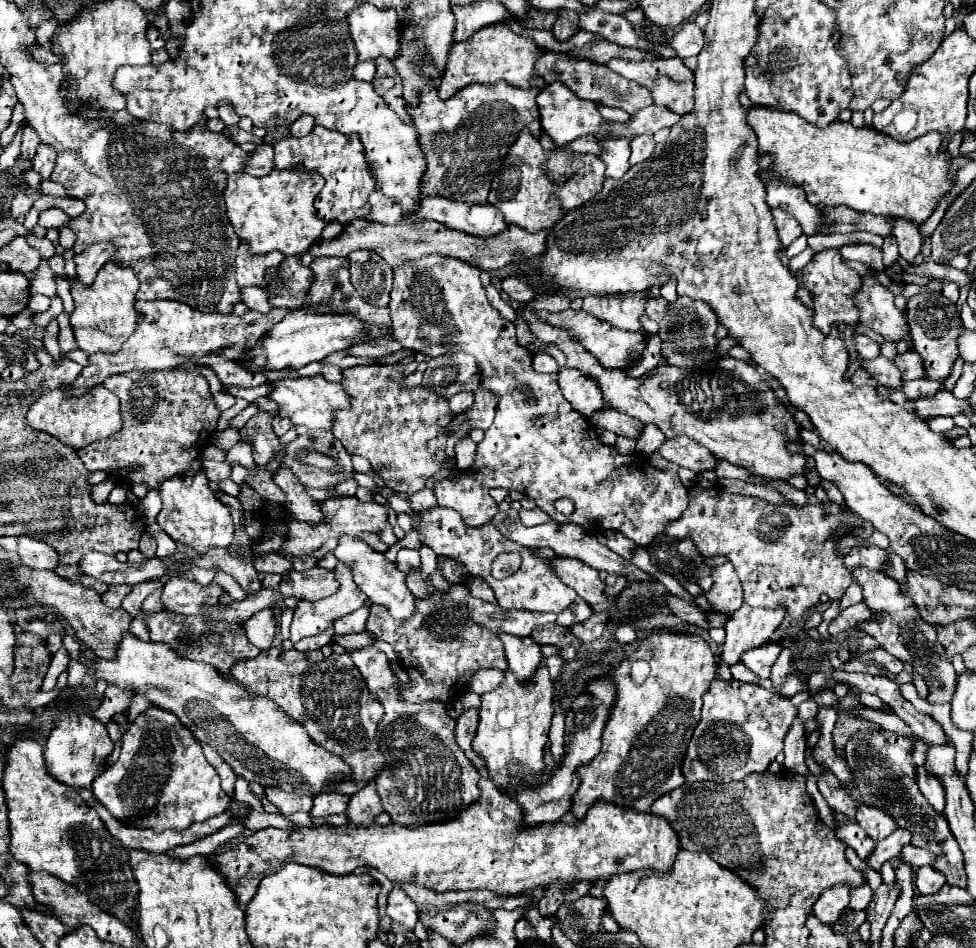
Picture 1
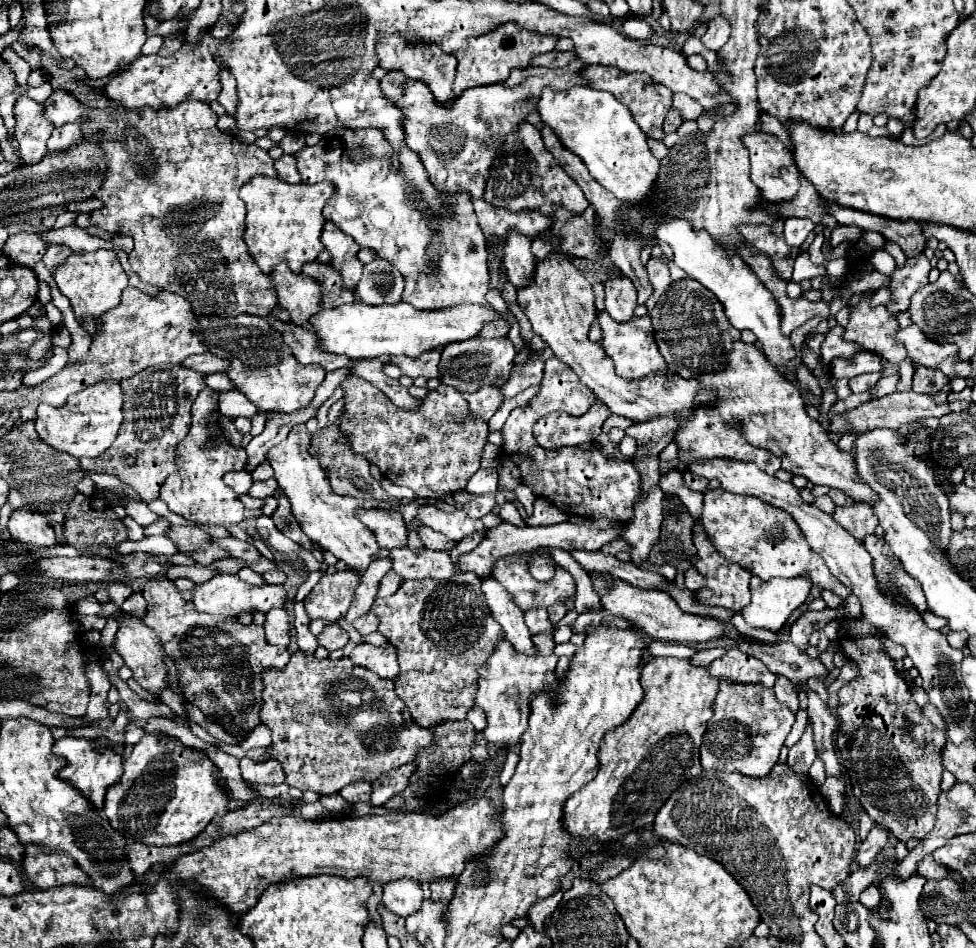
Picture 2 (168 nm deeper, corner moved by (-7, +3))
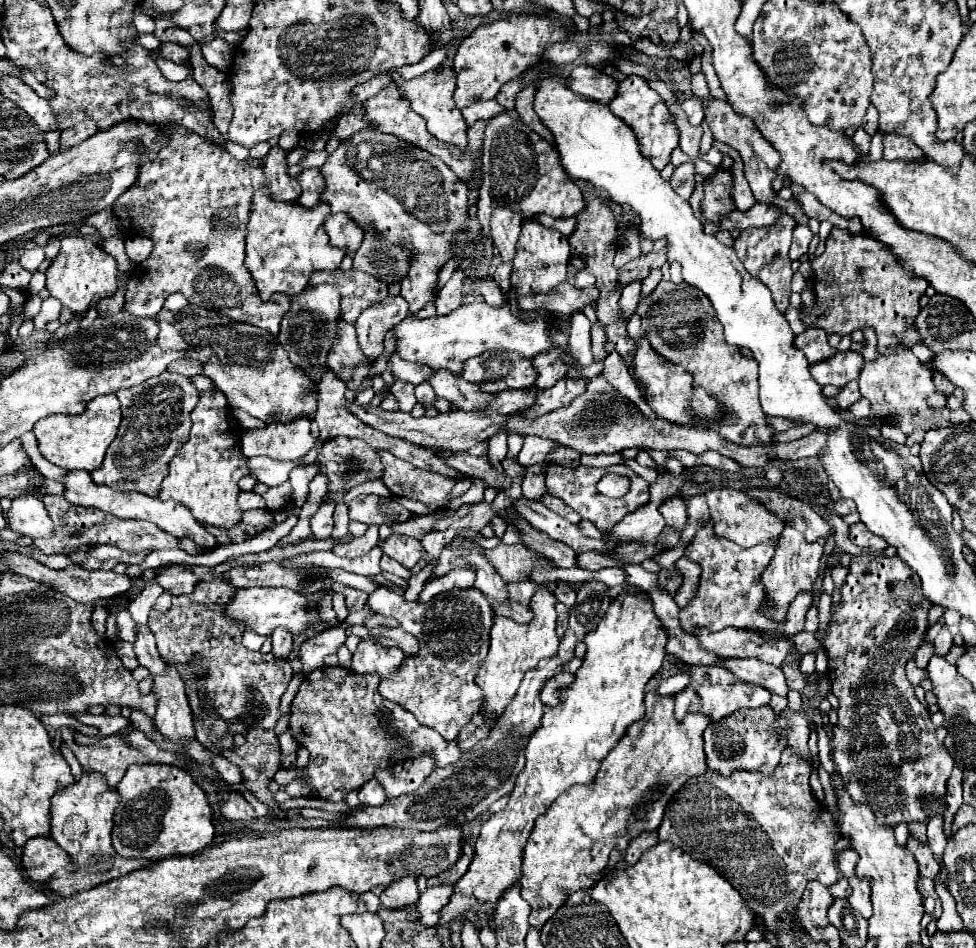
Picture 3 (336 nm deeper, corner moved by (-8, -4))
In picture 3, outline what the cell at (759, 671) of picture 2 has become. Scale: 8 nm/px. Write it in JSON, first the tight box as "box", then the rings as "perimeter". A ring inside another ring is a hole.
{"box":[673,667,771,721],"perimeter":[[[691,667],[689,669],[689,685],[681,689],[679,693],[673,695],[675,703],[675,717],[681,721],[689,713],[701,713],[709,717],[709,721],[721,721],[723,717],[729,717],[731,713],[739,709],[753,709],[753,707],[763,707],[769,703],[771,693],[765,687],[743,683],[741,679],[733,680],[733,673],[721,667]]]}

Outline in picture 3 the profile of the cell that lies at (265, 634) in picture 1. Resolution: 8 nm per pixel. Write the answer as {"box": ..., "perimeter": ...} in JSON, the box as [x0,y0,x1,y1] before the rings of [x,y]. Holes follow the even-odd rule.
{"box":[271,629,293,659],"perimeter":[[[275,629],[271,641],[273,641],[273,655],[279,659],[289,657],[289,653],[293,651],[293,635],[287,629]]]}

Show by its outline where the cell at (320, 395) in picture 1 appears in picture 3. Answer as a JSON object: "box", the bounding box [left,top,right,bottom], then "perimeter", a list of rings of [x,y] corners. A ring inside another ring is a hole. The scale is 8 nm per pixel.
{"box":[155,305,317,423],"perimeter":[[[187,305],[179,311],[161,309],[155,317],[159,323],[157,345],[161,349],[185,351],[191,359],[201,361],[203,375],[227,397],[231,407],[243,409],[253,417],[269,423],[271,411],[277,411],[277,419],[293,421],[301,415],[311,415],[317,409],[317,395],[305,393],[311,389],[311,381],[301,369],[295,369],[287,357],[287,351],[275,335],[255,325],[231,321],[219,313],[207,311],[199,305]],[[215,321],[223,321],[215,327]]]}

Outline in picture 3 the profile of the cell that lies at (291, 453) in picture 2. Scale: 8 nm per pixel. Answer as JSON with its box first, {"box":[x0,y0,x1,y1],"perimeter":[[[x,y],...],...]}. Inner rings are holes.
{"box":[241,417,315,461],"perimeter":[[[299,417],[299,421],[291,423],[271,421],[265,429],[245,429],[241,437],[241,453],[243,457],[265,455],[279,461],[299,459],[315,445],[309,425],[309,417]]]}

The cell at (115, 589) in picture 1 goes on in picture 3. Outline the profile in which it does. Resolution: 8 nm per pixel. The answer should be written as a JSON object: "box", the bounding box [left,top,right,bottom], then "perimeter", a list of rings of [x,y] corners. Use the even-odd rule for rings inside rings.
{"box":[133,627,167,675],"perimeter":[[[139,627],[139,631],[137,631],[137,641],[135,641],[133,645],[135,645],[135,653],[137,653],[137,659],[139,659],[139,665],[147,667],[151,675],[165,673],[167,665],[165,665],[165,661],[161,659],[159,651],[157,651],[155,637],[153,637],[153,633],[149,631],[149,627]]]}

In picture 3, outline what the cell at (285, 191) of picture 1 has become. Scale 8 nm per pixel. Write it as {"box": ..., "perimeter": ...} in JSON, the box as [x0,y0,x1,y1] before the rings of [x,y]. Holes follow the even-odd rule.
{"box":[245,189,347,301],"perimeter":[[[257,189],[253,197],[253,211],[249,217],[247,235],[247,257],[245,267],[255,279],[261,301],[269,301],[273,293],[297,295],[309,285],[313,271],[335,271],[339,269],[347,249],[333,247],[323,229],[323,221],[329,215],[329,205],[319,203],[317,207],[301,207],[295,203],[279,203],[269,197],[269,191]]]}

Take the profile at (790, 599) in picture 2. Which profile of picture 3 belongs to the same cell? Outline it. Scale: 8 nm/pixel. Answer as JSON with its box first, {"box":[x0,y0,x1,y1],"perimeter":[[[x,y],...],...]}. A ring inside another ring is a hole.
{"box":[761,525,825,621],"perimeter":[[[785,525],[779,541],[777,541],[777,551],[775,551],[775,557],[773,561],[769,563],[769,567],[765,569],[761,581],[767,589],[767,597],[775,603],[775,607],[763,607],[761,613],[765,613],[767,617],[775,619],[775,621],[783,621],[785,615],[787,615],[787,609],[789,609],[789,603],[797,597],[797,593],[801,591],[811,591],[813,589],[813,583],[819,575],[819,561],[823,557],[823,547],[825,547],[825,541],[805,541],[805,537],[795,531],[793,527]]]}

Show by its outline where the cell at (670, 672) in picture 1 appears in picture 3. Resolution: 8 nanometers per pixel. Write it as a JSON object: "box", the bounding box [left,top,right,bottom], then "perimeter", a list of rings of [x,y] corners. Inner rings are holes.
{"box":[521,691,709,929],"perimeter":[[[653,691],[645,695],[647,713],[645,717],[631,725],[627,735],[609,751],[609,755],[601,761],[601,769],[591,785],[571,787],[563,793],[545,815],[535,821],[535,829],[523,851],[523,867],[521,867],[521,897],[531,905],[529,923],[531,927],[541,929],[543,923],[565,905],[567,897],[575,891],[591,889],[599,879],[603,879],[603,871],[609,861],[609,853],[613,849],[627,849],[629,839],[637,837],[643,831],[655,831],[661,825],[665,805],[675,795],[675,791],[691,777],[703,775],[707,771],[705,753],[703,753],[703,731],[709,725],[705,715],[687,715],[683,721],[677,721],[673,715],[673,699],[659,697]]]}

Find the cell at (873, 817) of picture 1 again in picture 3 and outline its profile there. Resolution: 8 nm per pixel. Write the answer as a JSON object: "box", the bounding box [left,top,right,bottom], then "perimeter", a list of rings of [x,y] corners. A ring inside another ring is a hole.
{"box":[849,877,871,919],"perimeter":[[[851,877],[849,883],[851,883],[851,889],[853,889],[853,893],[849,897],[849,903],[865,919],[869,919],[871,917],[871,885],[865,879],[859,879],[859,877]]]}

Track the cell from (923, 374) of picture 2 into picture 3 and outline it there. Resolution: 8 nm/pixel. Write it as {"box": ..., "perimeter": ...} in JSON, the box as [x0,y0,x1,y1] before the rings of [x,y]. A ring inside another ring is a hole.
{"box":[933,371,955,396],"perimeter":[[[933,371],[933,381],[935,381],[935,387],[944,393],[946,396],[949,396],[949,393],[955,391],[955,385],[951,385],[939,371]]]}

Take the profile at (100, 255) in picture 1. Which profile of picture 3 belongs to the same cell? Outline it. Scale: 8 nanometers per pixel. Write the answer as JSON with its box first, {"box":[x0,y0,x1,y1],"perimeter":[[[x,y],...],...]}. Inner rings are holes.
{"box":[125,235,153,263],"perimeter":[[[137,235],[137,237],[125,241],[125,251],[133,263],[145,261],[151,255],[151,249],[153,249],[153,241],[145,235]]]}

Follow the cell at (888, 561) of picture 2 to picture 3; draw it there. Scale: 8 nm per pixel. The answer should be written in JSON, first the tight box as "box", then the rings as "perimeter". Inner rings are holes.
{"box":[821,555,953,825],"perimeter":[[[897,555],[853,557],[841,593],[843,597],[837,607],[831,607],[829,625],[821,637],[829,659],[827,675],[831,681],[831,693],[839,699],[839,721],[833,727],[831,743],[835,767],[839,775],[849,781],[847,789],[853,801],[869,805],[879,823],[885,821],[897,825],[899,821],[927,821],[925,797],[931,795],[933,799],[941,799],[947,791],[947,779],[953,769],[953,759],[943,745],[947,735],[945,727],[931,723],[929,711],[919,703],[913,685],[905,677],[907,661],[915,659],[917,649],[925,643],[931,601],[923,597],[915,571]]]}

